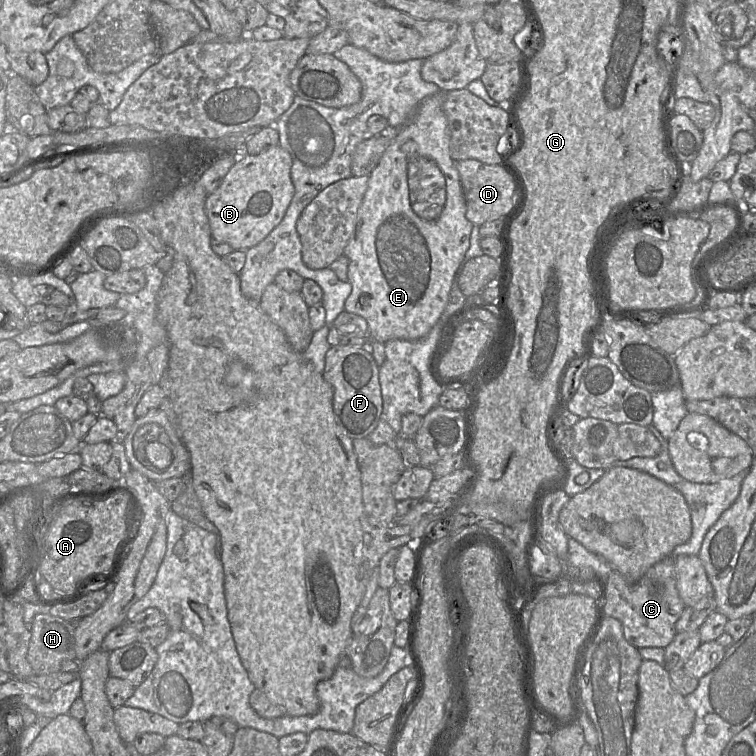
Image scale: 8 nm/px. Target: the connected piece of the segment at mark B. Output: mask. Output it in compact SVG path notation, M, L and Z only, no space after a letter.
M280 145L272 146L257 155L238 154L237 162L205 201L205 212L212 237L227 243L234 251L246 251L260 243L281 222L293 198L295 189L290 175L291 167L292 158Z

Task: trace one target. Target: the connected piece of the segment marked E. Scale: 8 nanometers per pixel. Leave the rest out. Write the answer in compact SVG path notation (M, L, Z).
M440 90L438 93L424 98L419 103L412 120L396 131L394 139L383 153L379 163L368 175L368 186L357 212L355 230L343 251L343 254L349 259L348 280L352 285L351 293L345 300L344 309L363 317L368 324L369 337L382 343L395 339L418 340L431 331L447 306L454 275L470 246L470 235L474 225L466 218L466 200L460 175L450 156L448 123L442 109L446 93Z

